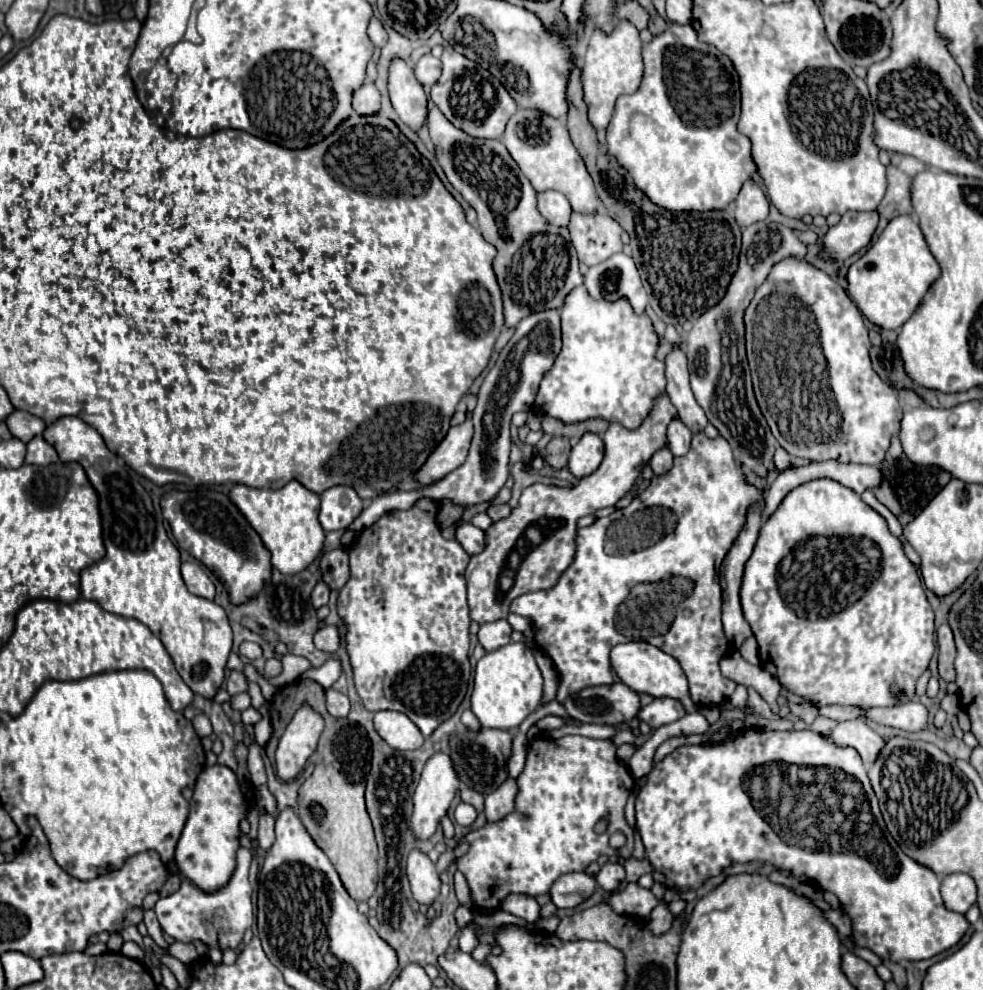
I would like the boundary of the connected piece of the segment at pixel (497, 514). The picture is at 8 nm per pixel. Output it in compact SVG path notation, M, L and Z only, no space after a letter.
M508 504L504 505L491 505L487 509L488 516L494 521L499 521L506 518L511 513L512 508Z

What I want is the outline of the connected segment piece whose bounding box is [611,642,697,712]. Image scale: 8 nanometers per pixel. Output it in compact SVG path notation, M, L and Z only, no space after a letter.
M625 642L625 644L617 644L611 650L611 668L613 672L617 672L617 676L621 678L623 684L627 684L631 690L639 692L639 694L651 694L653 698L661 698L661 696L669 696L669 698L677 698L683 702L687 712L695 712L697 706L691 702L689 696L689 686L687 686L687 678L679 666L679 662L665 654L663 650L647 644L647 642Z

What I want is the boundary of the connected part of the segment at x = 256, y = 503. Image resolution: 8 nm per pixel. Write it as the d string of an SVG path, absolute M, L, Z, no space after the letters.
M291 480L279 490L261 490L249 488L243 484L235 484L229 498L241 510L241 514L249 520L255 532L261 536L263 544L271 552L273 568L283 574L299 574L303 572L323 550L325 532L317 520L319 514L319 496L297 480Z

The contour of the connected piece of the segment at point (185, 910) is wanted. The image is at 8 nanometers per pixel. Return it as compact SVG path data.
M239 848L237 852L237 868L221 890L213 894L205 894L199 888L195 888L189 880L181 882L181 888L167 896L159 898L155 904L157 920L169 936L181 942L193 942L199 940L203 944L213 944L219 950L223 948L237 948L243 940L243 934L247 928L251 928L255 916L253 916L253 902L251 902L251 882L249 882L249 866L251 866L251 850Z

